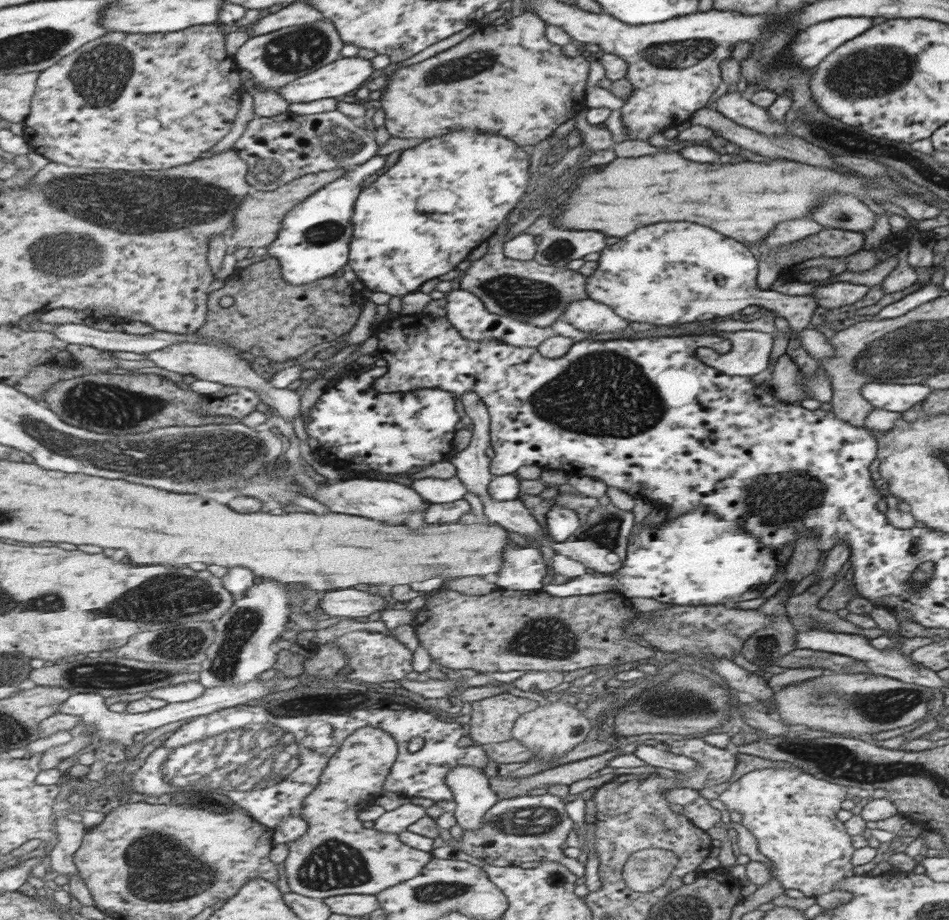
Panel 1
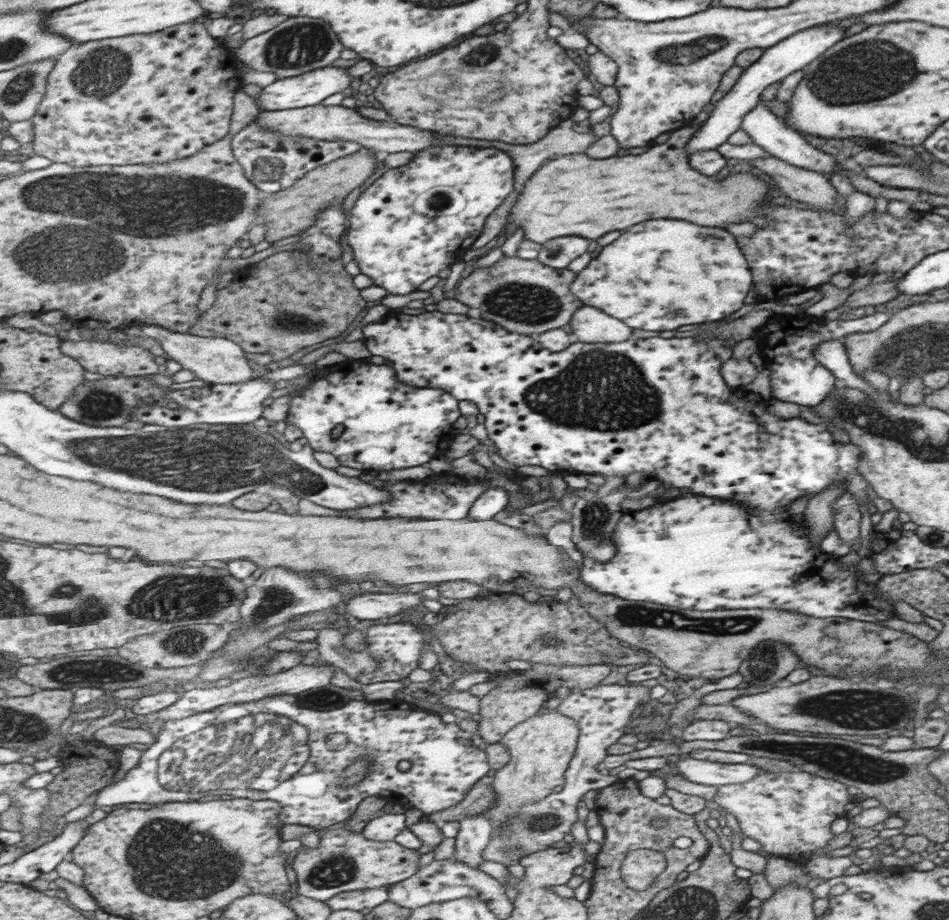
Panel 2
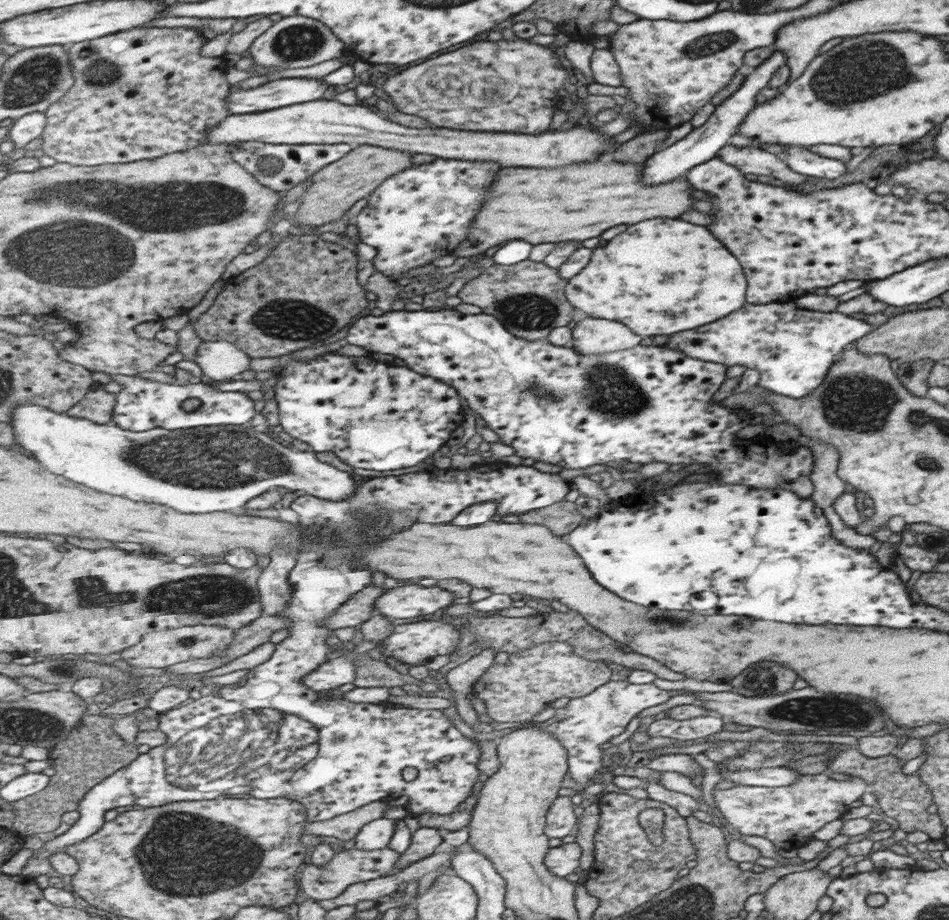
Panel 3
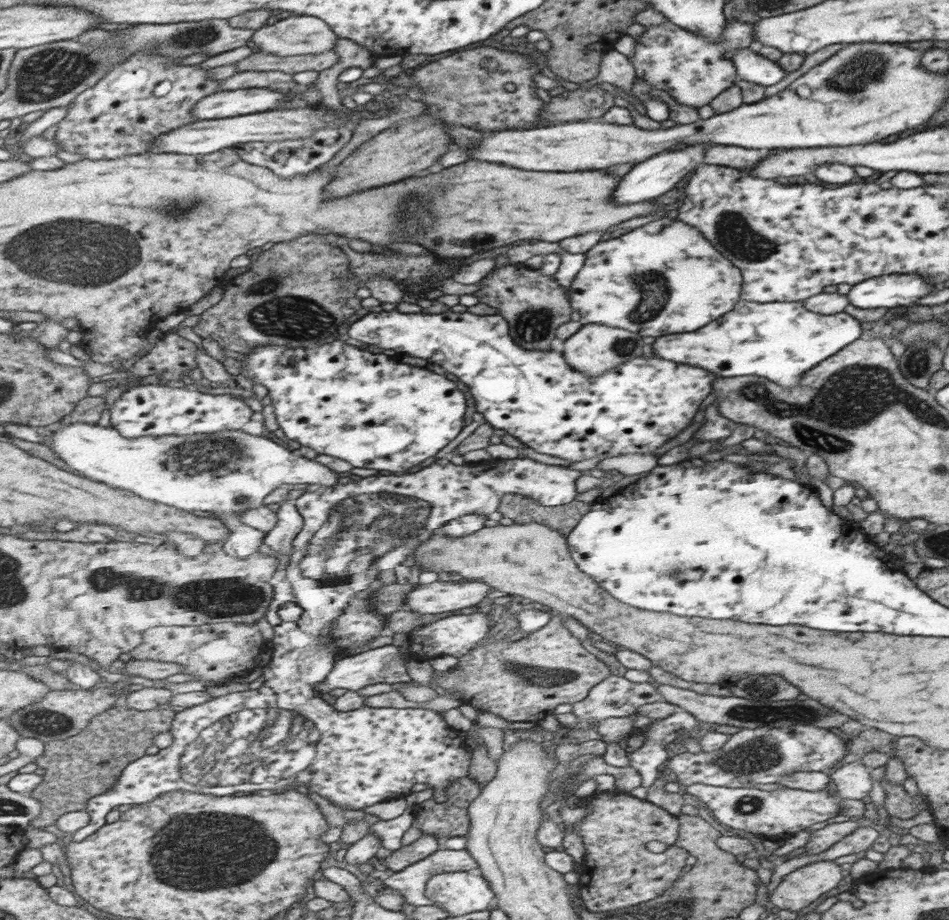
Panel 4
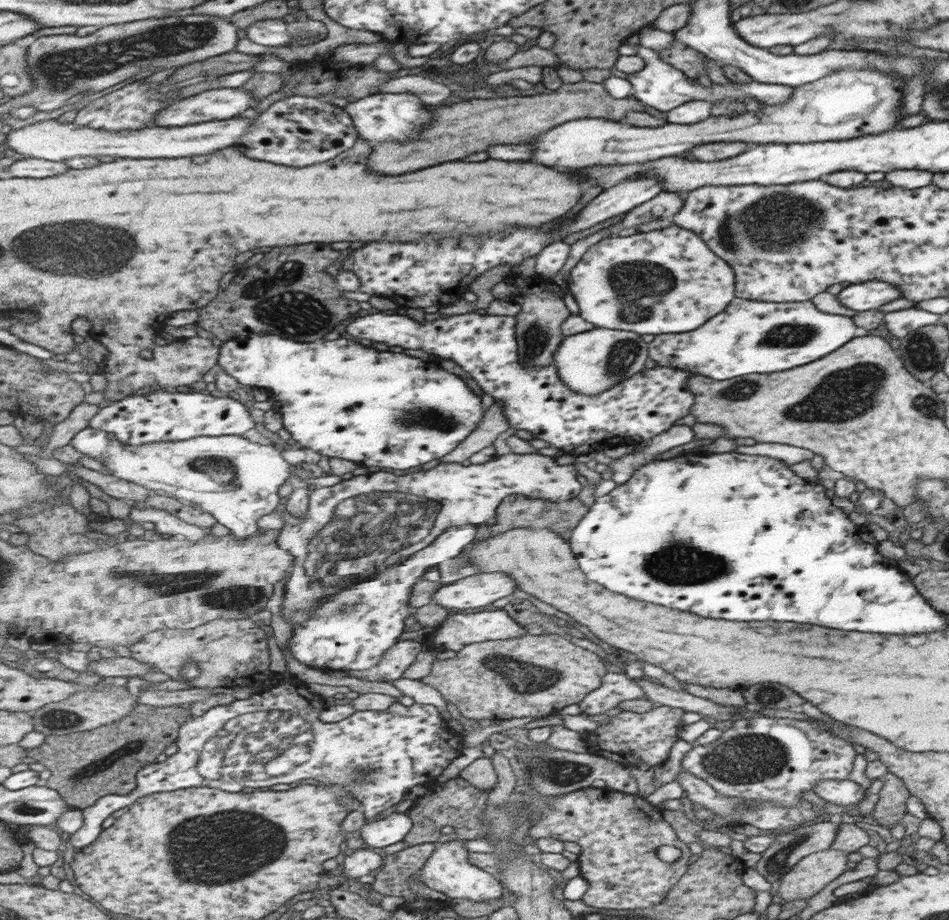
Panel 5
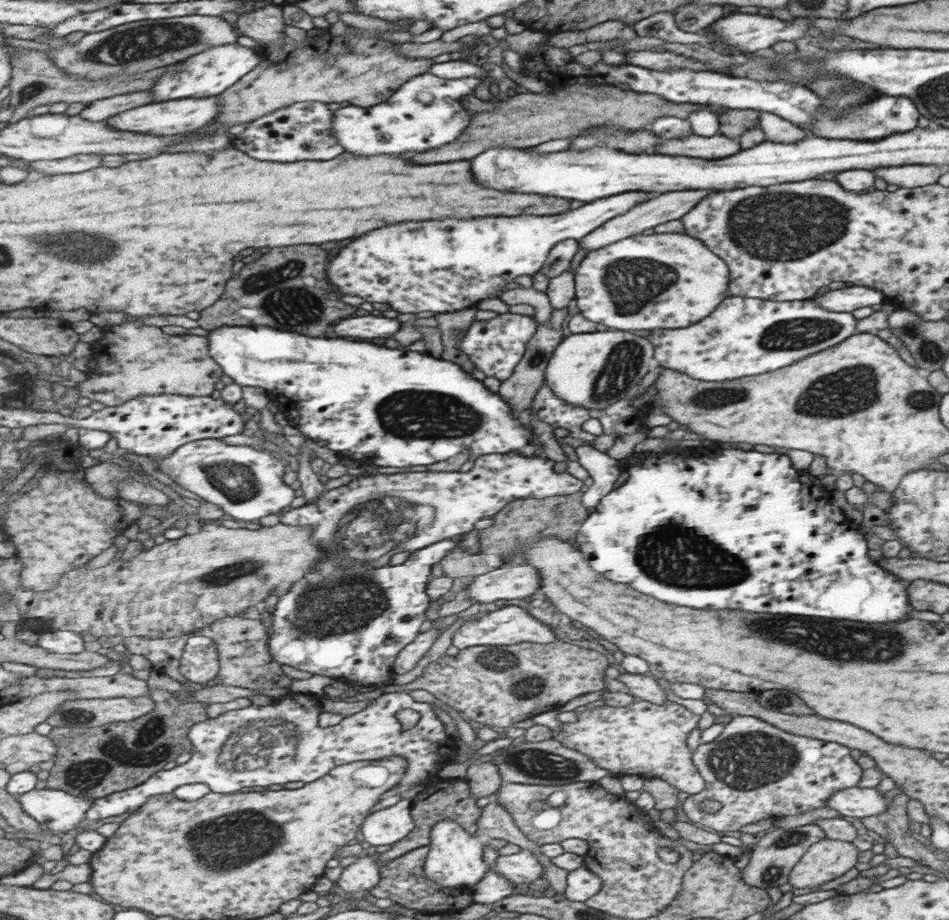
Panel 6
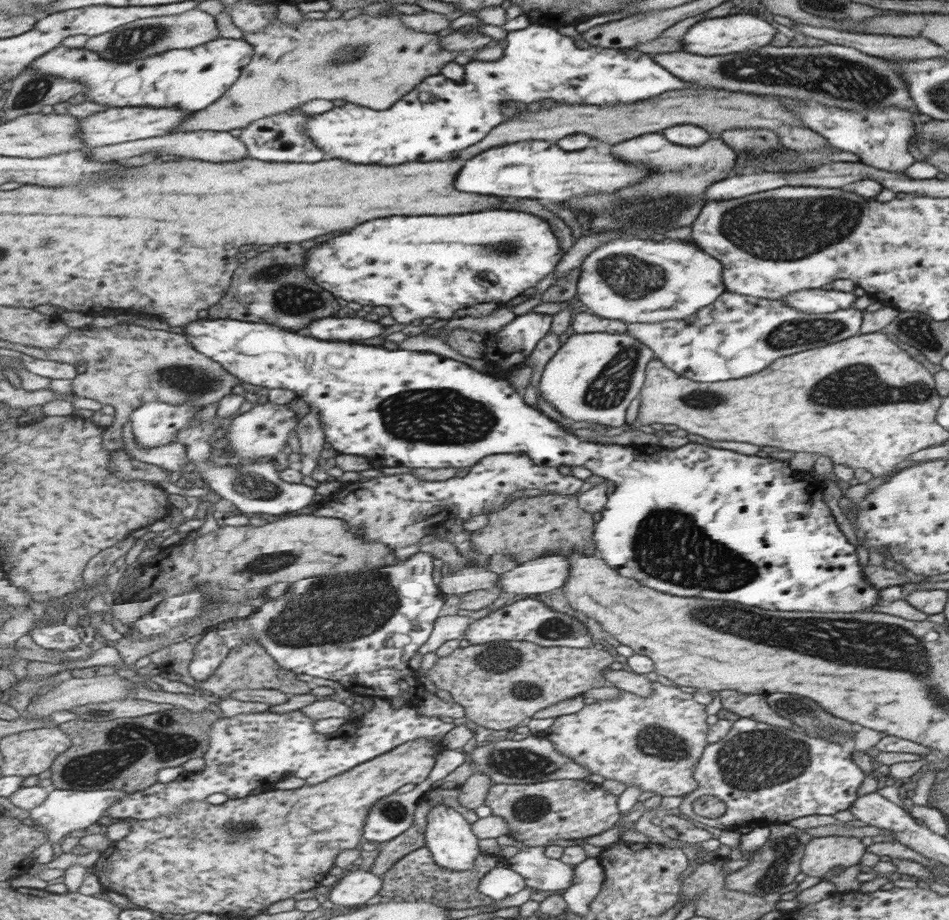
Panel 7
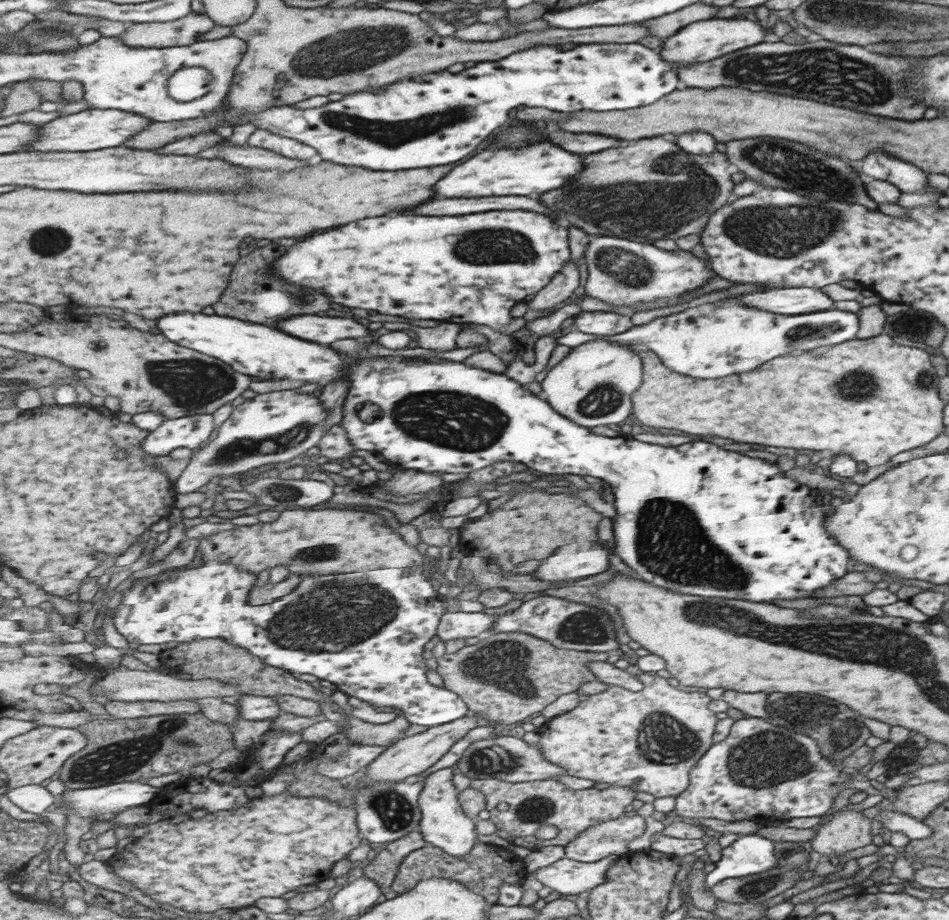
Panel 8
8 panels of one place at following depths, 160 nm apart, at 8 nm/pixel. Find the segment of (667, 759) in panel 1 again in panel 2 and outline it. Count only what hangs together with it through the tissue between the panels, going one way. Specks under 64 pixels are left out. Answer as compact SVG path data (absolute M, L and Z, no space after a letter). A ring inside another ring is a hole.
M690 757L684 759L671 759L671 766L677 768L679 775L685 780L695 784L707 784L707 786L720 787L729 784L743 784L757 776L760 769L744 764L721 764L719 762L708 762L695 760Z

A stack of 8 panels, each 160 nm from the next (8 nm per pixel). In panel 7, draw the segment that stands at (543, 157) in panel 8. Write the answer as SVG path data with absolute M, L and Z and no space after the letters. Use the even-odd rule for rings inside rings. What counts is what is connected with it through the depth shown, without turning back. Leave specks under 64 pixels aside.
M515 142L485 150L467 160L465 168L457 176L457 190L475 192L487 196L513 196L513 198L547 198L561 202L581 194L610 193L632 185L649 172L645 166L627 166L609 154L583 148L575 152L563 152L549 142Z

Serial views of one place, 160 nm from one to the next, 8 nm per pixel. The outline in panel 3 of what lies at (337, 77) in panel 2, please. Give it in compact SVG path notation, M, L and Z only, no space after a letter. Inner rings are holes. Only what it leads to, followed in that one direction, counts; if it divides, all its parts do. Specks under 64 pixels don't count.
M282 78L269 81L263 86L251 90L233 89L228 96L228 109L231 115L260 113L261 111L280 109L284 106L316 101L331 95L329 86L319 78Z

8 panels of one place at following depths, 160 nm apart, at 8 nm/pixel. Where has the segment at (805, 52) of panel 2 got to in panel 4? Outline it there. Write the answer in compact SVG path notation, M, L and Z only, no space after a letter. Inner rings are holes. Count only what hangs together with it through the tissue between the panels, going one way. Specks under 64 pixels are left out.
M699 142L696 144L687 144L680 150L664 150L655 157L648 158L643 162L633 165L633 168L621 178L621 186L617 186L617 194L613 194L613 202L617 204L631 204L631 202L643 202L651 200L655 196L661 196L663 192L671 190L676 182L689 172L695 169L703 160L703 148L709 144Z

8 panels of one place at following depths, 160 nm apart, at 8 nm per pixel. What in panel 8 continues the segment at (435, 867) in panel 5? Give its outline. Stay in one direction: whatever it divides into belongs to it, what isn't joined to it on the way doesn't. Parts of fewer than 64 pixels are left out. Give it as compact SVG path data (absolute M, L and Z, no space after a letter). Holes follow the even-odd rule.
M455 767L443 768L431 772L424 778L424 789L420 794L422 820L419 830L427 843L443 849L454 857L469 857L469 852L478 843L476 818L470 817L464 811L459 792L453 784L455 772Z

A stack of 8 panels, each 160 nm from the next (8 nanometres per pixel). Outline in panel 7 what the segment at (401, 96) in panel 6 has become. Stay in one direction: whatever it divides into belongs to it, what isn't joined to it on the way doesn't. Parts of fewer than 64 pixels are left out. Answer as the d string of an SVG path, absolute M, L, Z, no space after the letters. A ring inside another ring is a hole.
M531 22L521 30L507 31L507 45L503 56L495 62L468 62L463 82L453 82L445 78L443 73L426 78L425 82L417 85L417 90L408 92L400 101L387 110L373 110L371 107L357 103L345 103L343 106L314 114L305 123L307 134L314 143L331 154L333 158L343 158L357 164L405 164L405 162L433 162L433 160L449 160L455 152L461 152L473 144L477 144L491 128L503 122L501 106L507 102L541 102L549 98L549 102L564 102L565 104L631 104L645 98L653 98L667 90L681 90L691 88L671 76L667 70L661 68L648 54L631 49L601 48L590 46L577 48L571 37L561 35L554 27L539 25ZM787 100L783 102L786 107L797 114L805 122L807 128L813 132L821 134L825 140L829 140L831 146L839 150L847 150L855 156L861 158L863 164L873 166L877 170L887 170L887 172L903 172L907 166L913 164L913 158L907 152L907 140L913 134L915 126L915 116L913 112L888 106L885 110L865 110L865 112L849 112L849 110L833 110L833 106L809 106L797 100Z

